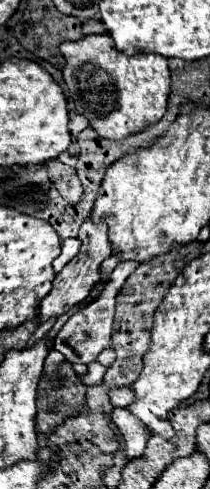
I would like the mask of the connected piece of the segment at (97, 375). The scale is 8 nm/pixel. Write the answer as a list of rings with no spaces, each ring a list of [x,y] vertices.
[[[91,362],[87,366],[87,374],[77,376],[85,386],[95,386],[95,384],[103,384],[103,376],[105,376],[105,366],[101,366],[99,362]]]

